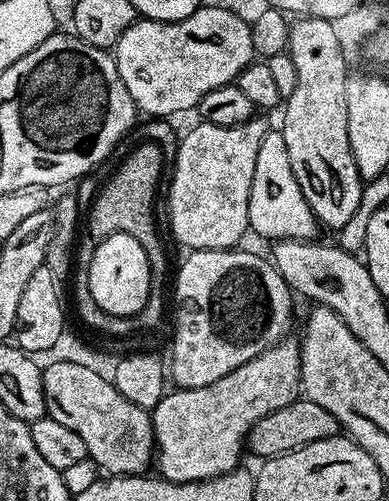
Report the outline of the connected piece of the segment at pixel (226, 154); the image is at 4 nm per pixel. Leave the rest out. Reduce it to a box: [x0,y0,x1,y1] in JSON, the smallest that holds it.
[168,118,270,250]

